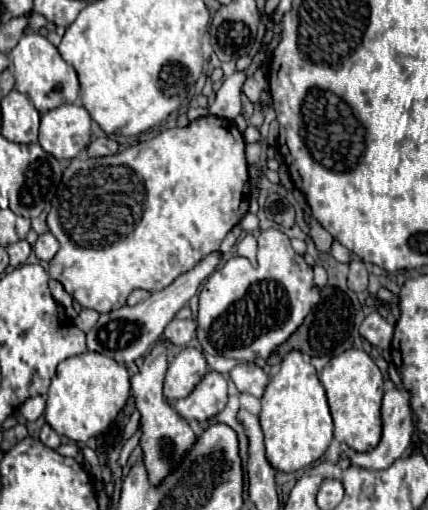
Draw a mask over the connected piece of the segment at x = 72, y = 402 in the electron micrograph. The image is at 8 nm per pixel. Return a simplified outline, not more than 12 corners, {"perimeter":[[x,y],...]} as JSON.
{"perimeter":[[103,354],[63,360],[45,420],[73,442],[107,430],[129,398]]}

